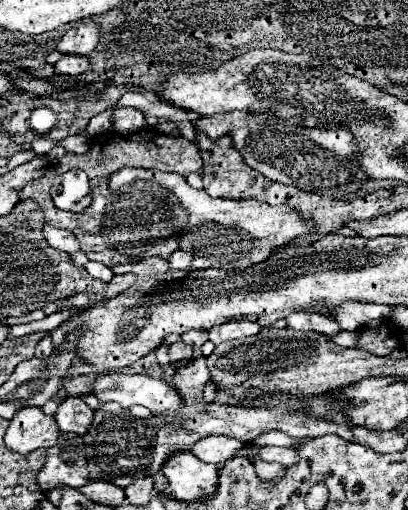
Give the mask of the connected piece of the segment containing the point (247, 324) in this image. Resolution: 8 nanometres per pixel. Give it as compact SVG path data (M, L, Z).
M229 321L223 323L219 327L209 329L209 339L219 345L223 341L231 341L231 339L243 339L243 337L251 337L257 335L261 331L261 327L257 323L251 321Z

